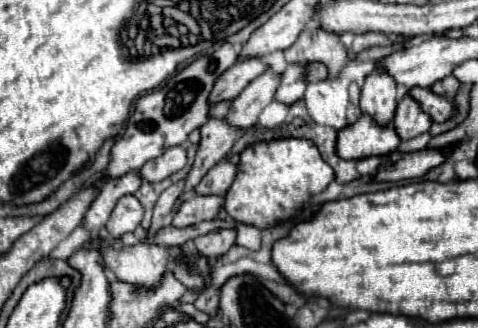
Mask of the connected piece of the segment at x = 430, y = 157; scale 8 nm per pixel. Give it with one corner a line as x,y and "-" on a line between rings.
399,150
391,152
389,156
395,160
395,166
391,170
381,170
375,178
377,180
403,180
403,178
419,178
433,166
443,164
447,152
437,152
437,150
421,150
413,154
401,154

